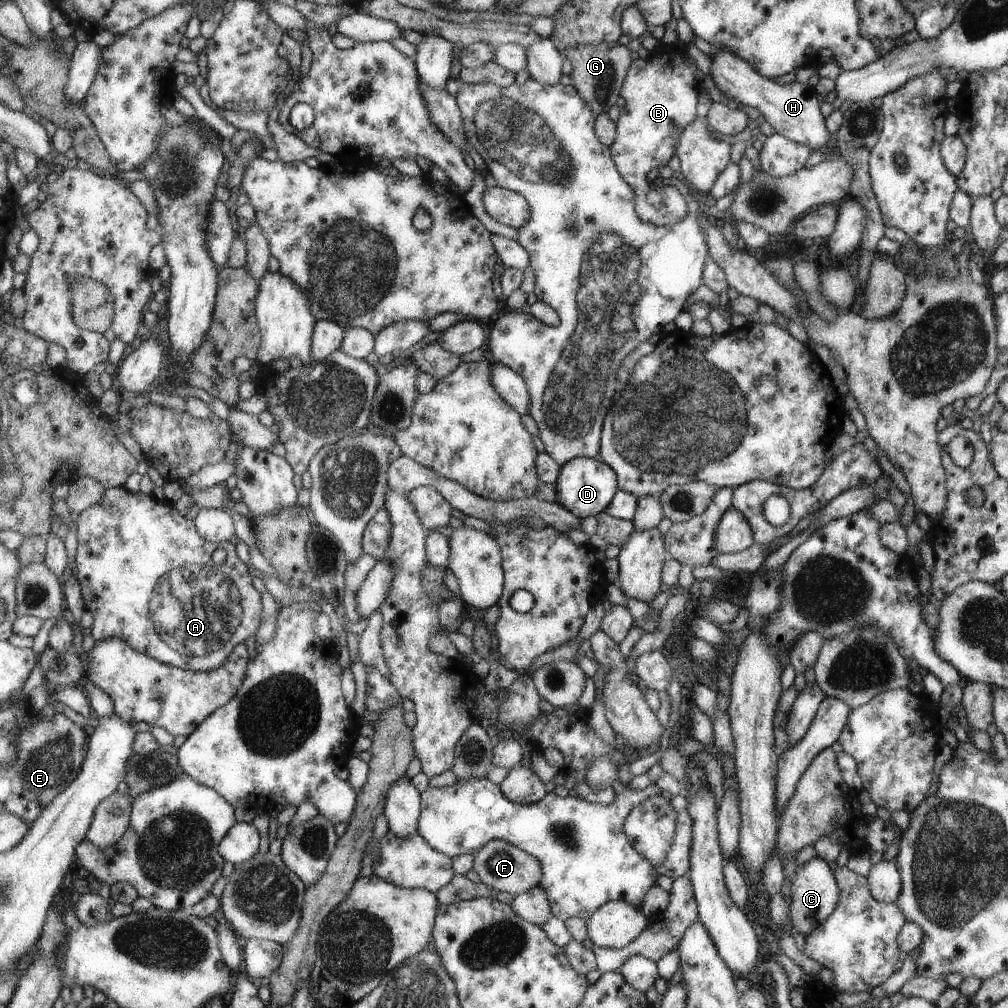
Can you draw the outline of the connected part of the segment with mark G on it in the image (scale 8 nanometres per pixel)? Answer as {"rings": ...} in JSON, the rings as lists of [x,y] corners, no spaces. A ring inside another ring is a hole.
{"rings":[[[617,42],[611,44],[600,43],[599,45],[578,44],[575,47],[562,49],[562,56],[570,62],[573,67],[569,77],[572,80],[570,84],[579,95],[579,98],[588,106],[591,114],[596,117],[601,113],[607,113],[609,108],[615,104],[617,97],[620,96],[620,88],[623,84],[626,70],[632,60],[629,57],[630,50],[625,45],[619,45]]]}

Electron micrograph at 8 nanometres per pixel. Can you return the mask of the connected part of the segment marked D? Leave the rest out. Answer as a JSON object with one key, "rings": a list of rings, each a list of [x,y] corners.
{"rings":[[[575,457],[560,466],[555,482],[555,502],[579,519],[598,515],[618,491],[617,473],[597,458]]]}

